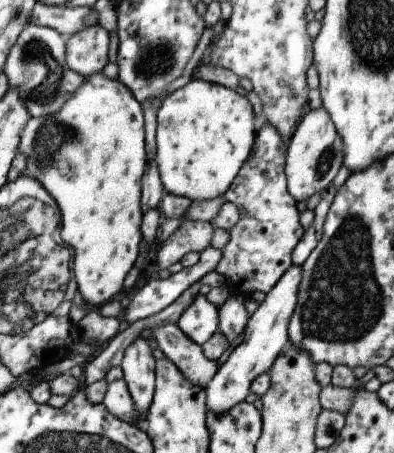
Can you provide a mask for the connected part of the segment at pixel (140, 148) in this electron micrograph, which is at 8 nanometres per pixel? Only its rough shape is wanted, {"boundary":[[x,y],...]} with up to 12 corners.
{"boundary":[[103,73],[19,150],[102,306],[140,252],[145,118]]}

